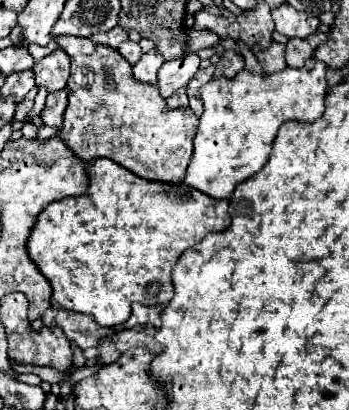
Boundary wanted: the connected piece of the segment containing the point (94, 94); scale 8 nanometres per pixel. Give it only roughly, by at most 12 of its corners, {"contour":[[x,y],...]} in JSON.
{"contour":[[112,47],[68,53],[60,139],[82,161],[180,183],[198,119]]}

